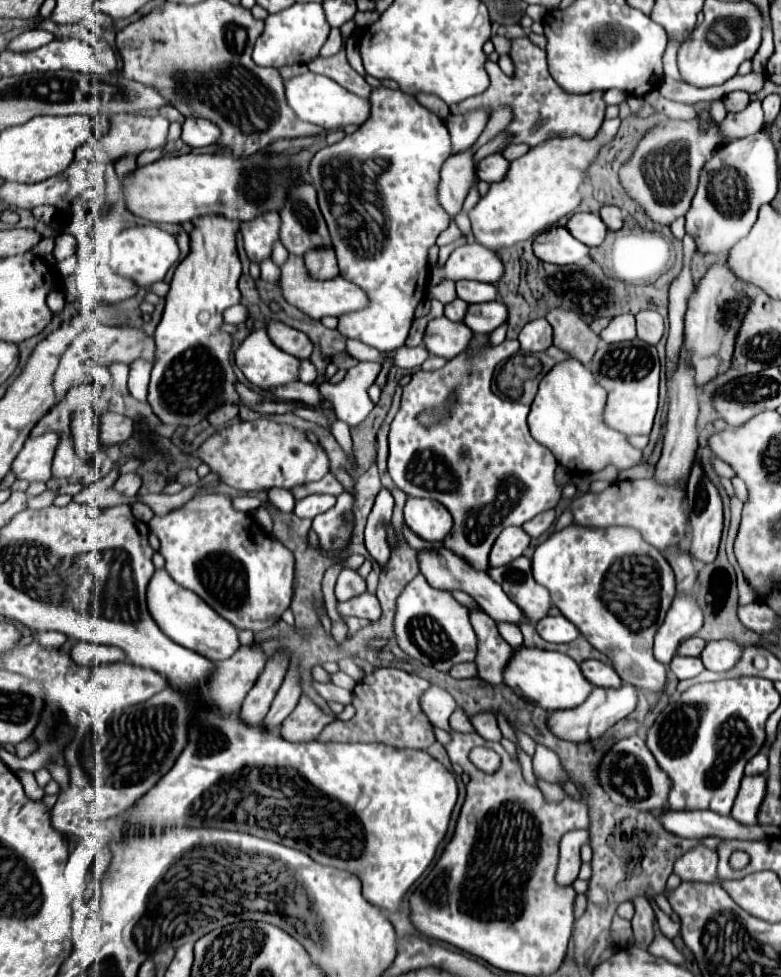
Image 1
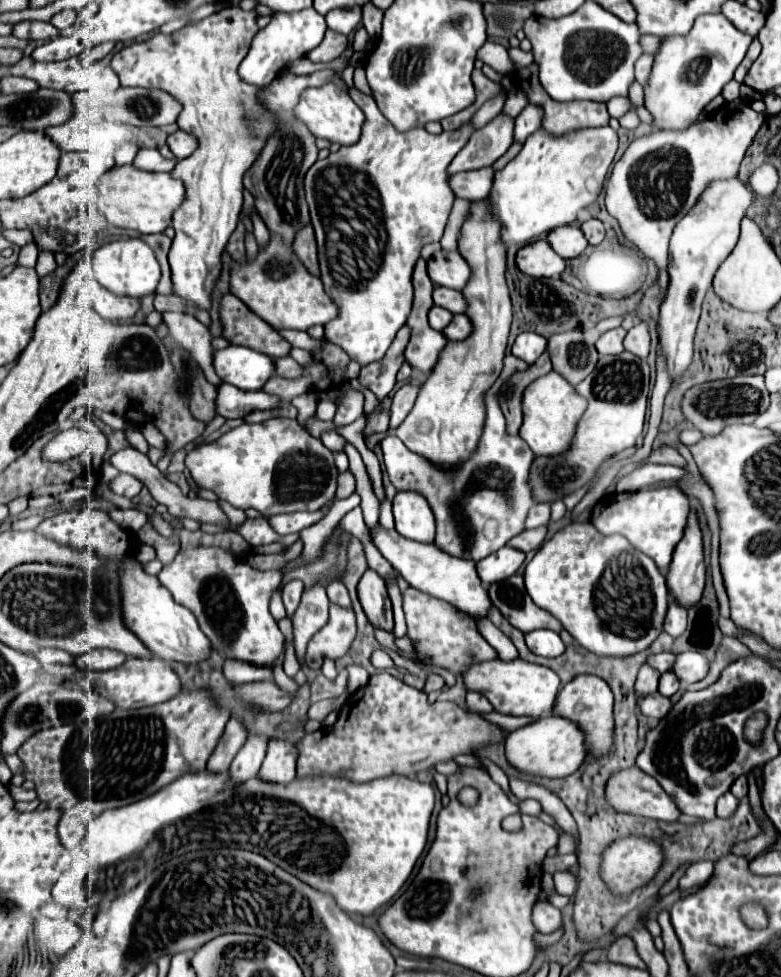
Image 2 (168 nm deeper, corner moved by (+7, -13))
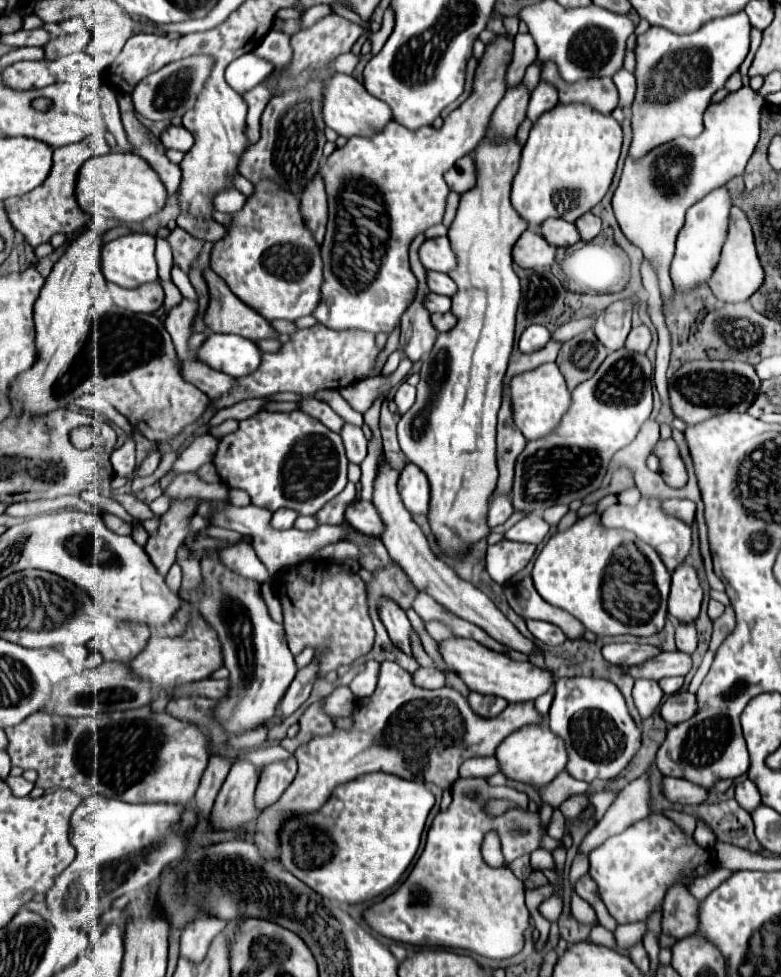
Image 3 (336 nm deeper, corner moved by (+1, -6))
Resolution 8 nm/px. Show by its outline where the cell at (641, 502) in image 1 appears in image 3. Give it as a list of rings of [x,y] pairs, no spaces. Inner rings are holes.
[[[640,497],[640,501],[634,507],[626,507],[620,503],[608,507],[602,513],[602,525],[620,527],[620,529],[628,529],[628,531],[636,533],[642,541],[646,541],[648,545],[652,545],[656,549],[656,553],[660,555],[660,559],[664,561],[664,565],[670,573],[676,569],[676,565],[680,565],[688,557],[690,547],[692,547],[692,527],[686,521],[682,521],[674,515],[668,515],[662,509],[662,501],[656,497]]]

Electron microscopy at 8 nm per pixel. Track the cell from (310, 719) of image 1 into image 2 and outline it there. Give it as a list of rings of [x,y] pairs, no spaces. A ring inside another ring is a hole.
[[[270,740],[264,764],[258,772],[260,780],[266,782],[290,782],[296,776],[296,758],[298,750],[294,742]]]

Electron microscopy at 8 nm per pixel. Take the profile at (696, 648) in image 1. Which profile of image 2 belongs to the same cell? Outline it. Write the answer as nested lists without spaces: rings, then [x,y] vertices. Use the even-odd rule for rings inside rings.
[[[650,654],[648,658],[646,658],[646,664],[650,664],[654,670],[658,670],[660,674],[664,674],[664,672],[668,672],[670,670],[670,666],[674,664],[674,654]]]

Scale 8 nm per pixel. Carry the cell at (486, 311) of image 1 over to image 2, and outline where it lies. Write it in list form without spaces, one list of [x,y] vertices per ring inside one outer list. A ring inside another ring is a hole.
[[[456,314],[452,322],[442,330],[448,340],[464,340],[472,332],[472,324],[464,314]]]

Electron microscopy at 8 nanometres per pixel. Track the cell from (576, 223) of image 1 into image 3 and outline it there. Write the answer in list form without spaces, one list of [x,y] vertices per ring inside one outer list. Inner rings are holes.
[[[548,219],[542,225],[544,239],[552,243],[580,243],[580,233],[576,231],[574,223],[568,223],[564,219]]]

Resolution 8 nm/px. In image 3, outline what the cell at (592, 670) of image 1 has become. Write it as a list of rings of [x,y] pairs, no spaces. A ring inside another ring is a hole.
[[[562,677],[554,689],[556,695],[548,713],[548,725],[568,745],[570,761],[566,771],[586,783],[616,777],[640,747],[640,729],[632,721],[620,689],[600,677]]]

